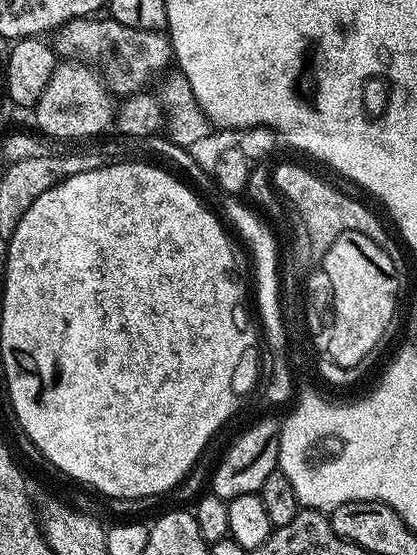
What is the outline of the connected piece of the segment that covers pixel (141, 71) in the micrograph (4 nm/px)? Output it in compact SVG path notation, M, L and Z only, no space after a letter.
M90 17L69 26L64 32L64 39L76 51L81 51L89 60L100 59L104 55L102 77L108 84L108 90L116 97L127 97L147 92L148 87L164 70L174 63L172 40L164 31L134 29L122 25L111 17Z

